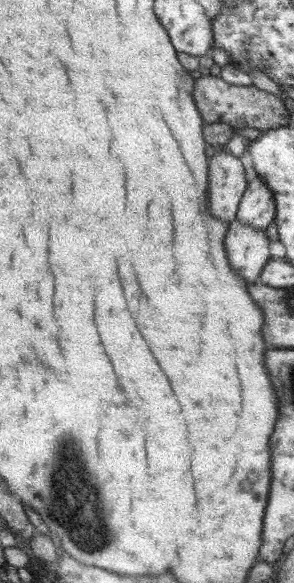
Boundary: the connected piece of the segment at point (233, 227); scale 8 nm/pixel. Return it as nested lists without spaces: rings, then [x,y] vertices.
[[[240,220],[229,223],[224,245],[233,272],[255,283],[265,264],[272,259],[265,230],[251,228]]]

